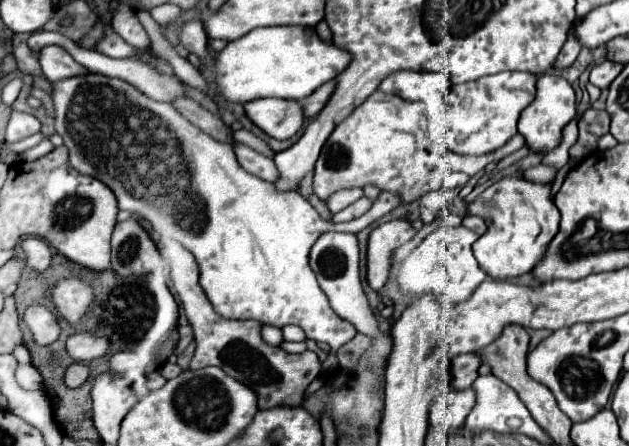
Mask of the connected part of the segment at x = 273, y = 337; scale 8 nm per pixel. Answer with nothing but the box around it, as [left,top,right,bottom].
[261,325,283,345]

